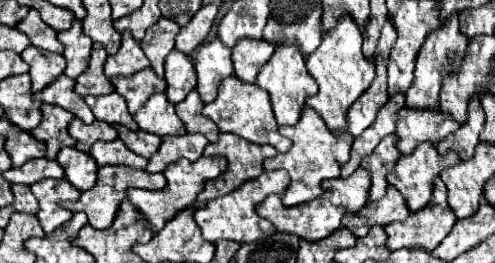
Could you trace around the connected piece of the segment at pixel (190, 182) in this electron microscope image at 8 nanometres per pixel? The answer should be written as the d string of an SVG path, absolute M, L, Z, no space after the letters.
M200 157L198 161L190 163L186 159L178 159L178 163L172 163L170 167L166 167L164 177L166 177L166 187L160 191L146 191L146 189L128 189L126 191L126 199L140 211L140 215L146 219L146 223L150 225L152 231L160 231L170 217L174 217L178 211L182 211L184 207L194 205L196 195L204 189L204 183L208 179L216 179L218 175L222 175L226 171L226 159L222 157Z

